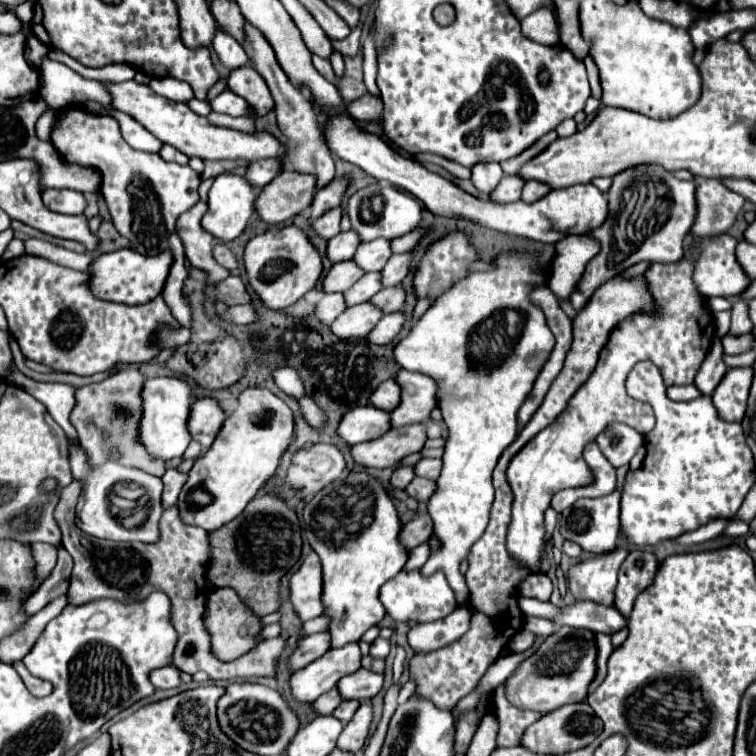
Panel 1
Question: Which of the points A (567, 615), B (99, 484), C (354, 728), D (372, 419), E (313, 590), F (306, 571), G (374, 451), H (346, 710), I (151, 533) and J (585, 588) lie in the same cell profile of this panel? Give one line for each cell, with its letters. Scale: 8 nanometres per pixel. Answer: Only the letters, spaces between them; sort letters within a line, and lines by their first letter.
A
B I
C
D
E F
G
H
J

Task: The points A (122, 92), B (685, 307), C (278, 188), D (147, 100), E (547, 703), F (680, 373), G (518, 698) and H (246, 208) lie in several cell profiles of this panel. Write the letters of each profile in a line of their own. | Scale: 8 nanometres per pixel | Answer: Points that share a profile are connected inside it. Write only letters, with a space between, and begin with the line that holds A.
A D
B F
C
E G
H

